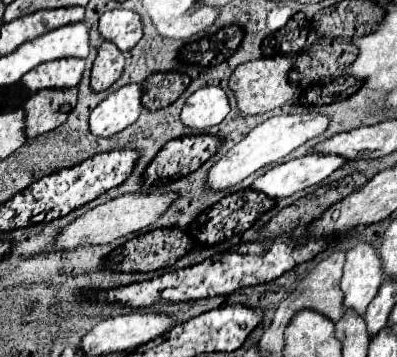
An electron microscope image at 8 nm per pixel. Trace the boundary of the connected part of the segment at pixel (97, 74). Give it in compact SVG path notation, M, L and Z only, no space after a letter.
M104 41L98 49L98 55L92 65L90 89L92 91L106 91L112 83L116 83L120 79L122 67L124 67L122 51L114 43Z

